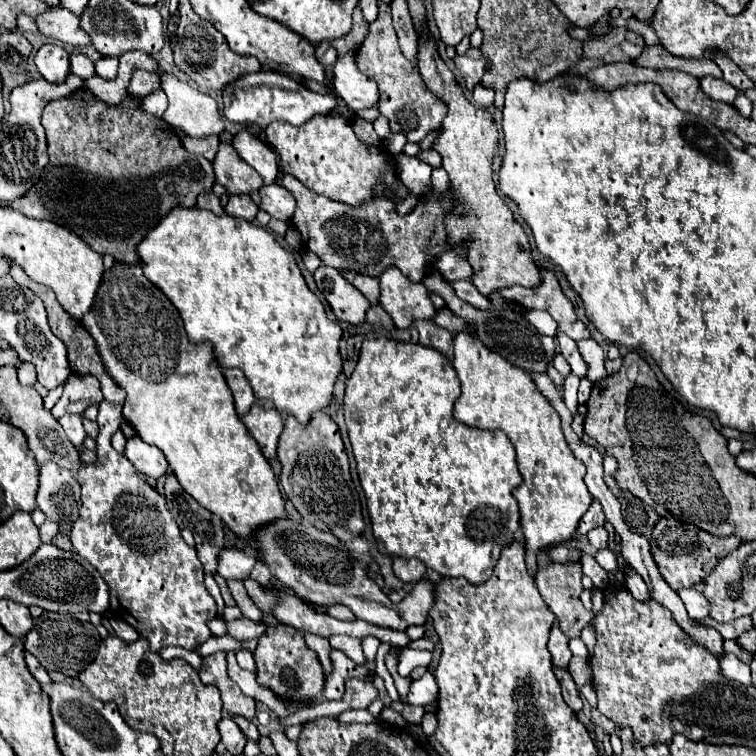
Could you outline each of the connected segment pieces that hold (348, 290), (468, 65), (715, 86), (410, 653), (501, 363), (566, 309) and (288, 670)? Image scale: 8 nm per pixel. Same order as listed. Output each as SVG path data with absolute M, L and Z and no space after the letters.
M321 265L315 271L315 283L339 321L347 321L351 325L365 321L365 311L371 307L369 301L363 299L363 295L359 295L359 291L355 291L339 271Z
M471 47L465 55L455 55L453 61L465 79L465 87L473 91L475 85L483 79L485 69L487 69L487 59L483 59L481 47Z
M703 77L701 81L701 89L705 95L709 95L715 101L723 101L723 103L733 103L735 97L739 95L739 91L729 85L725 79L717 79L717 77Z
M403 649L401 657L399 657L399 675L407 677L415 667L423 665L423 667L429 667L433 655L429 651L415 651L415 649Z
M471 325L467 333L455 337L453 367L463 389L453 409L455 419L469 427L503 431L517 451L523 483L513 495L519 503L527 559L535 559L539 549L547 545L569 541L593 497L583 481L585 465L567 447L557 411L537 391L531 377L523 369L509 365L499 353L489 351L477 339Z
M537 265L539 273L541 273L541 285L527 289L527 287L507 287L507 289L499 289L497 293L501 297L505 297L507 301L515 301L519 305L523 305L525 309L541 309L547 311L559 325L559 331L571 335L573 341L581 341L581 339L589 339L589 331L587 327L577 319L575 309L571 305L571 301L563 295L555 275L543 267Z
M287 625L269 627L257 641L255 649L257 681L275 691L285 705L311 705L325 687L325 673L319 665L315 651L311 651L301 637L299 629Z

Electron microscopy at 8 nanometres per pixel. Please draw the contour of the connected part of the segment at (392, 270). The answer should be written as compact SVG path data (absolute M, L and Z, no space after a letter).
M389 267L381 277L381 307L399 329L409 329L415 319L433 319L435 307L423 283L411 283L397 267Z

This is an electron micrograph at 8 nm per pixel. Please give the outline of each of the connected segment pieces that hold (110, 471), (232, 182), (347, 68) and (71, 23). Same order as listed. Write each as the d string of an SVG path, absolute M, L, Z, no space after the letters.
M101 401L99 405L99 435L97 435L97 461L81 465L77 479L81 483L83 509L81 517L73 523L71 543L75 551L85 557L103 575L111 593L111 615L127 621L139 631L141 637L149 639L151 651L159 651L165 645L177 645L185 649L195 649L207 639L207 621L217 615L215 599L203 585L203 565L197 559L195 548L190 547L177 527L175 517L165 505L165 497L155 491L147 481L143 481L135 467L111 447L111 435L119 429L123 421L123 405Z
M229 143L219 145L219 151L213 159L213 169L217 183L221 183L231 195L251 193L263 185L263 179L253 171L253 167L247 167L247 163L239 159Z
M353 53L341 55L333 71L335 71L333 87L349 109L359 111L377 105L379 101L377 83L357 69Z
M55 7L51 11L45 11L43 15L37 15L35 25L43 35L57 39L61 43L75 45L75 47L89 45L87 33L79 29L79 17L71 15L71 11L63 7Z

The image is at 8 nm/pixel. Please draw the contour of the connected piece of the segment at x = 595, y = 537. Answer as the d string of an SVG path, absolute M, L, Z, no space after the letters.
M597 527L597 529L589 531L587 539L595 549L605 549L607 547L607 531L605 531L605 527Z

